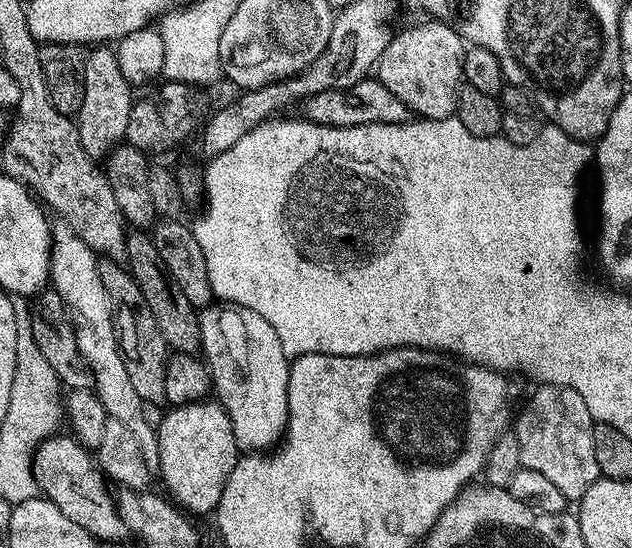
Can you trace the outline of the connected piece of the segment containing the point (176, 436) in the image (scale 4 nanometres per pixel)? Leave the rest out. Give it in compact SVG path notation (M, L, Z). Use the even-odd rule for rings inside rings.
M217 401L185 403L183 407L171 406L169 410L163 414L156 429L160 445L157 474L167 487L169 498L183 512L191 516L217 512L224 485L228 485L228 477L240 458L236 433L232 433L232 421Z

